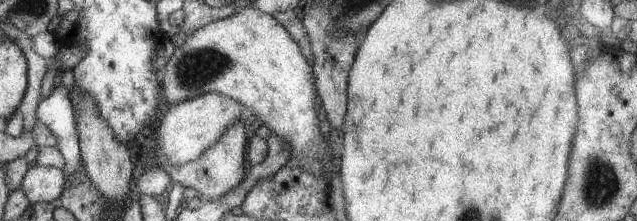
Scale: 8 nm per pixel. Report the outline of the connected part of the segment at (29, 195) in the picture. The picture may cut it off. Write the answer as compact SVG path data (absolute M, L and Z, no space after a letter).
M31 167L26 171L20 184L20 191L24 193L30 205L56 201L64 189L62 170L54 167Z

